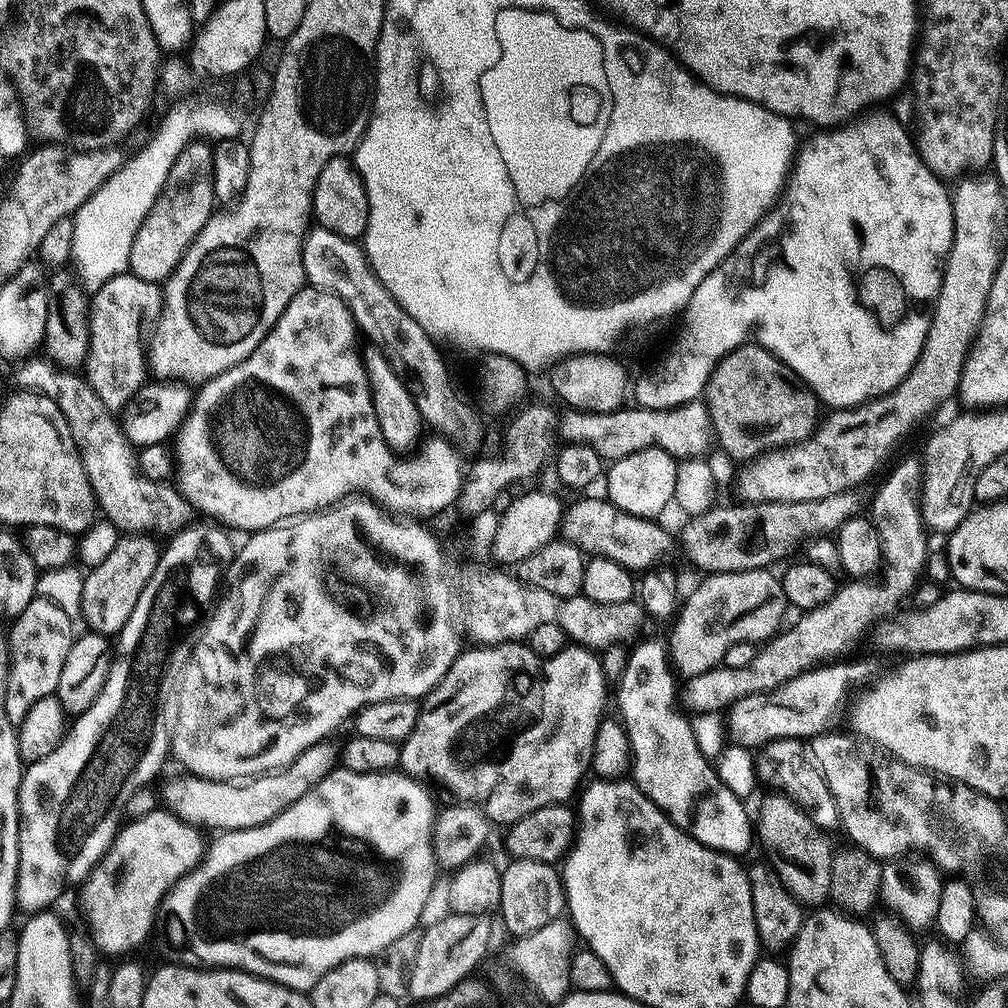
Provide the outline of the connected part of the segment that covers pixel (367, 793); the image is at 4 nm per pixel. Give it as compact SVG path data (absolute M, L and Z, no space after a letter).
M337 767L322 778L304 797L299 798L288 809L282 810L272 821L252 829L221 831L217 840L207 845L204 859L176 881L160 902L154 923L154 940L160 947L165 961L185 966L209 968L231 968L273 980L295 992L311 993L313 986L329 972L347 960L376 958L396 938L402 937L411 928L420 924L420 915L432 896L432 883L438 873L436 856L432 853L432 800L423 783L404 775L403 771L379 772L378 774L354 774L349 768Z

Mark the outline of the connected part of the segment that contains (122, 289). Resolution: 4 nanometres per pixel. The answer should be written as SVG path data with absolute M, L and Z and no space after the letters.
M131 274L115 276L110 278L98 291L91 293L90 303L88 306L88 318L86 327L88 330L88 359L86 361L86 379L102 398L102 402L109 410L123 409L128 403L131 396L146 383L146 344L142 339L140 341L140 323L144 320L144 315L148 311L152 314L159 313L162 303L162 292L155 284L147 284L142 278Z

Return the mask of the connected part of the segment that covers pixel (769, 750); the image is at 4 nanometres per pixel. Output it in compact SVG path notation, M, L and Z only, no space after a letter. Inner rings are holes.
M787 736L781 740L771 740L755 753L756 774L761 781L773 784L773 789L779 790L789 800L799 804L801 808L811 813L814 821L821 830L829 830L838 824L838 808L833 785L826 782L824 773L817 761L811 747L807 748L805 741L799 736ZM832 792L833 796L832 797ZM836 799L836 800L835 800Z

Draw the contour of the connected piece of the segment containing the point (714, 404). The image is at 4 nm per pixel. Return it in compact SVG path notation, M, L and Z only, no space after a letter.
M755 342L740 344L732 352L725 353L716 363L704 388L703 403L708 405L708 416L712 420L715 439L736 459L736 462L754 460L762 453L774 448L783 448L797 444L811 435L818 423L816 395L807 384L788 369L772 352L767 352L762 345Z

